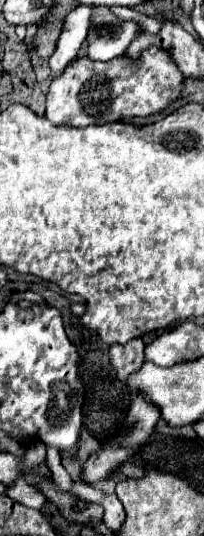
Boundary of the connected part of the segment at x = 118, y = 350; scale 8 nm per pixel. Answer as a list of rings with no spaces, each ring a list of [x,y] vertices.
[[[134,338],[128,344],[112,344],[110,346],[110,364],[118,374],[118,380],[126,384],[128,376],[140,370],[144,360],[144,342],[142,338]]]

